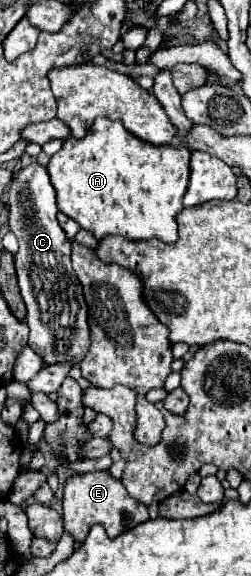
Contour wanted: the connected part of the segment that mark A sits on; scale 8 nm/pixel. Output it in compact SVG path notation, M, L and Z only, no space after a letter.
M96 117L84 139L64 139L62 149L48 161L48 173L58 195L58 209L74 219L82 229L92 231L96 239L122 235L132 241L156 237L164 243L174 243L178 239L178 225L174 217L182 211L182 197L190 177L188 163L190 149L176 145L150 145L128 133L120 121Z

